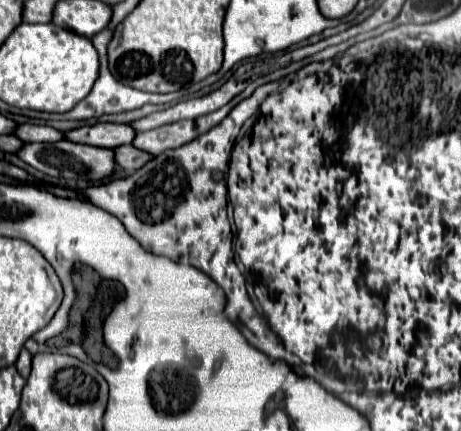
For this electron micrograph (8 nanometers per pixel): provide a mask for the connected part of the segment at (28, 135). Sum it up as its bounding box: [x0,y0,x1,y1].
[16,124,64,142]

